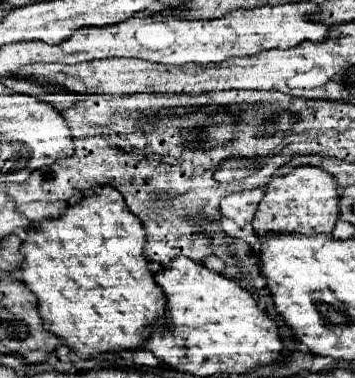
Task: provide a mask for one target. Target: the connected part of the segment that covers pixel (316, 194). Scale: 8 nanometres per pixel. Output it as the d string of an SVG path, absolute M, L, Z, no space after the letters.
M299 166L287 176L277 176L269 182L267 194L263 196L257 214L253 218L253 230L257 236L267 234L331 234L339 214L337 184L331 174L313 166Z

